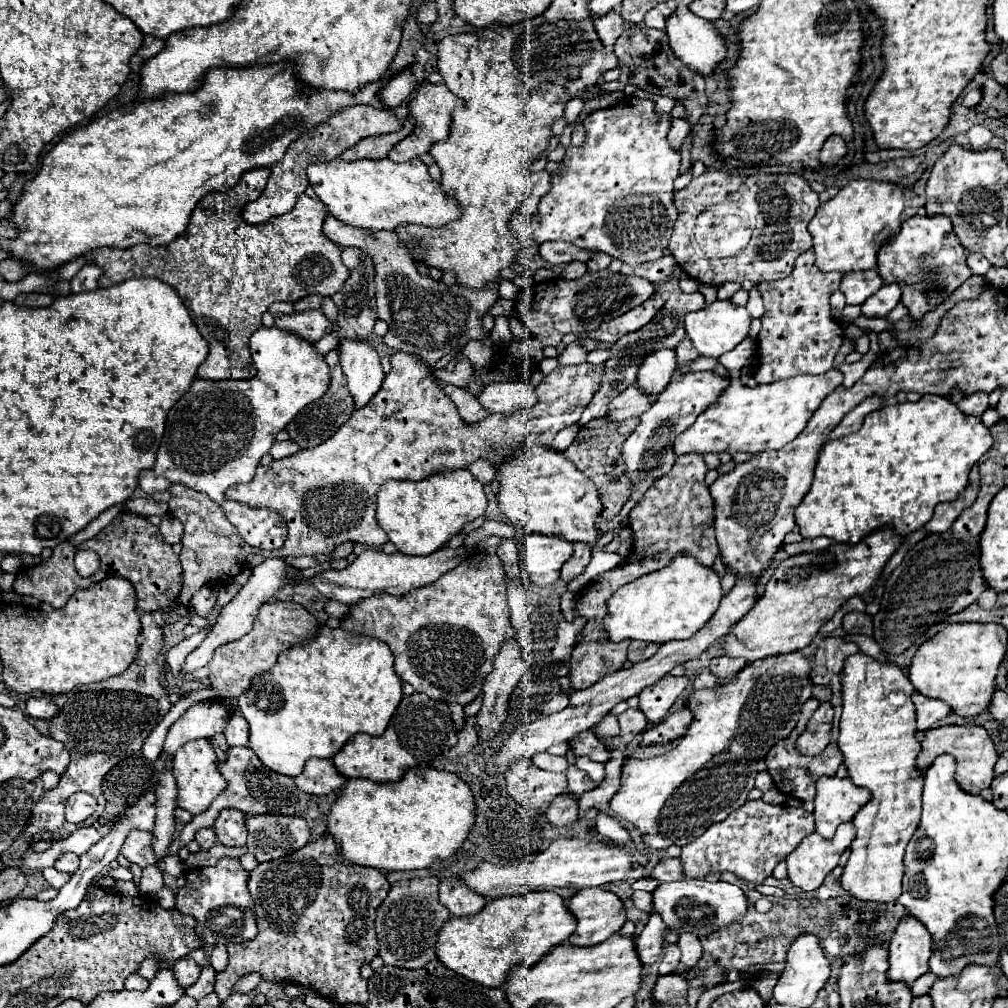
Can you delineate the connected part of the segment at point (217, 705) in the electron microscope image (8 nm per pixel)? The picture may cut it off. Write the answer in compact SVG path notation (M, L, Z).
M220 701L194 703L170 729L164 741L164 755L172 757L184 743L200 737L214 737L222 733L230 719L230 709Z

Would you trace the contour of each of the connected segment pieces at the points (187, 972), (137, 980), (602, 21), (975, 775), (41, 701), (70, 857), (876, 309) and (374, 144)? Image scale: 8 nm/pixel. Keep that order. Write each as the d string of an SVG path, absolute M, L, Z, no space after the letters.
M184 957L182 961L176 961L176 965L172 967L172 973L174 973L174 979L178 981L180 987L188 987L198 979L200 967L190 957Z
M132 973L132 975L126 979L124 987L126 987L128 991L146 991L148 981L146 981L146 979L142 979L142 977L138 977L136 973Z
M614 11L614 13L606 13L606 17L598 17L598 21L594 21L594 27L596 27L596 33L598 33L602 45L608 51L612 51L616 39L624 31L624 21L622 21L620 13Z
M944 725L930 729L926 737L922 739L922 753L918 755L918 769L926 769L934 757L942 753L952 753L958 761L956 769L956 781L962 789L966 789L972 795L978 795L980 791L988 789L994 779L994 763L998 759L998 753L994 749L994 743L988 735L988 731L982 725Z
M30 697L26 703L26 713L34 719L52 719L58 707L48 697Z
M64 853L58 861L56 861L56 869L58 871L68 871L68 873L74 873L78 869L78 855L76 853Z
M898 283L882 285L874 295L870 295L862 303L862 315L864 317L886 317L886 313L890 313L900 303L900 293L902 289Z
M408 115L408 117L402 119L402 129L400 129L398 133L362 139L362 141L356 143L354 147L346 149L346 151L342 153L342 159L350 159L350 161L356 161L356 159L382 159L382 157L388 155L388 151L390 151L398 141L402 141L404 137L408 137L412 129L414 129L414 119Z

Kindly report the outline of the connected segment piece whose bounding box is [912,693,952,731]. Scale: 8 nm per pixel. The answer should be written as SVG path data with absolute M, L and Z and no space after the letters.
M914 693L912 701L916 705L916 729L918 731L934 727L936 721L944 719L952 711L950 705L942 703L940 699L930 699L930 697L924 697L920 693Z

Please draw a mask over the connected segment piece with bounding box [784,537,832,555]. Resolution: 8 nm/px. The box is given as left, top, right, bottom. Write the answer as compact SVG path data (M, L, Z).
M816 537L816 539L802 539L800 543L792 543L792 545L784 545L784 551L788 555L798 555L798 553L806 553L806 551L818 551L828 547L832 541L826 537Z

